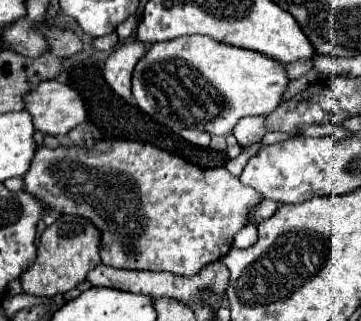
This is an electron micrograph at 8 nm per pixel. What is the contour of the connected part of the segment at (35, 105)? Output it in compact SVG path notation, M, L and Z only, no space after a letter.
M47 80L27 94L25 110L33 116L35 130L47 134L67 134L87 120L87 110L79 92L57 80Z

